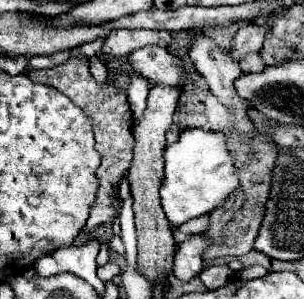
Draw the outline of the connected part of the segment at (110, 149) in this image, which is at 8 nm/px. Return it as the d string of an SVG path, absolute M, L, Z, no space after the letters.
M76 55L76 57L64 61L58 67L52 67L52 69L28 71L28 77L34 83L44 83L44 85L56 87L58 91L68 95L86 113L88 119L94 119L92 127L94 127L94 137L96 137L96 149L102 155L102 163L96 171L96 177L98 177L96 201L90 207L90 217L88 217L88 223L86 223L84 231L90 233L96 225L114 223L116 217L118 217L118 209L114 205L114 191L118 189L120 181L124 179L124 175L126 175L126 171L132 163L132 147L134 147L132 113L130 113L130 103L128 103L126 91L122 91L120 87L116 87L112 83L100 85L90 75L90 63L88 63L86 55Z

